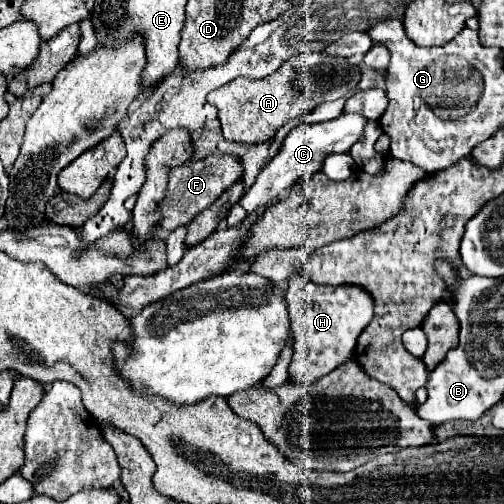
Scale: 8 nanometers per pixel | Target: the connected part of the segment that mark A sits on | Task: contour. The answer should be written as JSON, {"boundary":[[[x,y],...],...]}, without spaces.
{"boundary":[[[326,52],[298,54],[290,58],[274,76],[260,80],[236,78],[230,84],[208,94],[210,104],[218,108],[222,134],[230,142],[264,144],[270,142],[280,126],[288,120],[308,114],[328,100],[350,96],[360,82],[360,68],[352,66],[346,58],[328,56]]]}

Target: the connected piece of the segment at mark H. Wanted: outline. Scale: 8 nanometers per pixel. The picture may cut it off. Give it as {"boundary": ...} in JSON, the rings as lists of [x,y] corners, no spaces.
{"boundary":[[[294,274],[288,282],[286,302],[294,326],[294,356],[288,366],[288,382],[312,386],[354,356],[356,340],[372,320],[374,302],[358,286],[316,286]]]}

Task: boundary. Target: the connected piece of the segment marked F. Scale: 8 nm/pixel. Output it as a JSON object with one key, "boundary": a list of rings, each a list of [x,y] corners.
{"boundary":[[[222,154],[222,156],[208,156],[202,160],[192,160],[186,162],[170,172],[170,182],[168,182],[168,192],[166,198],[162,200],[162,230],[176,230],[180,226],[186,226],[198,216],[202,210],[206,210],[212,202],[220,198],[220,194],[230,188],[234,182],[238,182],[244,176],[242,162],[234,154]]]}

